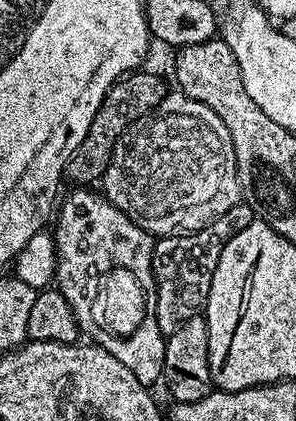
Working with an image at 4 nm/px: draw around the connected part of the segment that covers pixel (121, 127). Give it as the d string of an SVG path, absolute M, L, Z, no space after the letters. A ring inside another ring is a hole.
M134 71L109 88L107 95L99 103L99 111L95 111L95 119L91 119L87 135L83 135L83 143L79 143L79 147L71 155L67 166L68 180L73 180L73 183L100 182L113 158L115 143L144 113L165 100L167 90L164 79L157 73L145 72Z

